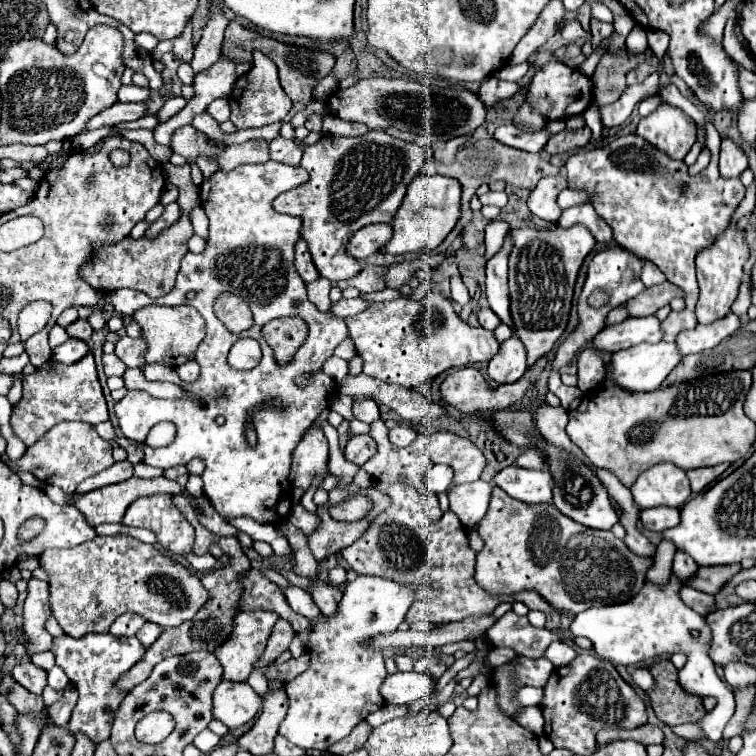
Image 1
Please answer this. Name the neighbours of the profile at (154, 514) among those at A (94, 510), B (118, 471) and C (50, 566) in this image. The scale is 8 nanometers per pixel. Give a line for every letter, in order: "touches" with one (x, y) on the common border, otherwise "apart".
A: touches (140, 497)
B: apart
C: touches (163, 550)

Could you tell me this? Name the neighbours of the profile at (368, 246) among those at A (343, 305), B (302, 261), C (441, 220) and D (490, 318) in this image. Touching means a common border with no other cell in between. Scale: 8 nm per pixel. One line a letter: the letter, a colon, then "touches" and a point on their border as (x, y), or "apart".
A: apart
B: apart
C: touches (390, 237)
D: apart

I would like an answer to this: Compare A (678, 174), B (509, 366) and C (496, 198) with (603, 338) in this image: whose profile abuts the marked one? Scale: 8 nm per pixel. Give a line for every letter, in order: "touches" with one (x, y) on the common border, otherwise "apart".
A: touches (661, 330)
B: apart
C: apart

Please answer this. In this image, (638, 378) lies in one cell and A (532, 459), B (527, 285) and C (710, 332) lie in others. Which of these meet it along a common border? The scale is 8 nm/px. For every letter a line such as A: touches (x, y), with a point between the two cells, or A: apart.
A: apart
B: apart
C: touches (678, 349)

